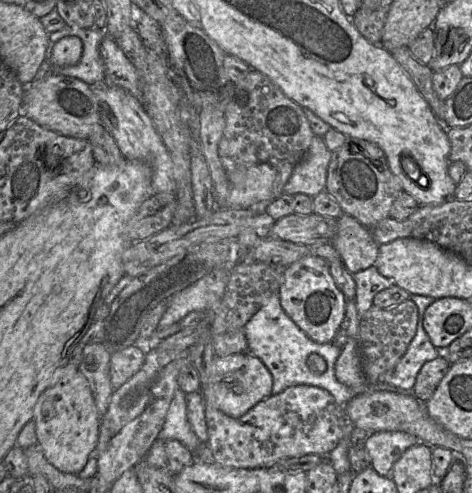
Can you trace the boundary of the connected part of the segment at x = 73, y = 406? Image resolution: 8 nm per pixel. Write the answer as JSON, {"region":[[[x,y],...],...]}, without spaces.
{"region":[[[67,363],[56,370],[43,402],[35,404],[33,420],[46,459],[60,471],[78,475],[96,449],[101,422],[90,384],[79,367]]]}

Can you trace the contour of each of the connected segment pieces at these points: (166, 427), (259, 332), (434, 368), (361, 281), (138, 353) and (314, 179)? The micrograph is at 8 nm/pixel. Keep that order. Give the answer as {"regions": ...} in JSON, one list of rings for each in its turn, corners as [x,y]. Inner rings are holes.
{"regions":[[[[179,387],[172,399],[159,439],[174,439],[194,452],[201,441],[187,419],[186,393]]],[[[279,294],[267,299],[258,312],[243,328],[248,343],[248,351],[258,357],[269,370],[273,378],[272,394],[277,395],[288,387],[310,385],[327,390],[340,405],[345,405],[355,396],[346,385],[335,377],[335,363],[342,351],[333,343],[320,344],[310,339],[285,313]],[[311,354],[320,355],[327,368],[322,374],[313,373],[307,366],[307,358]]],[[[441,353],[439,357],[422,366],[412,391],[420,402],[426,403],[433,396],[441,380],[448,372],[450,365],[450,362]]],[[[375,265],[353,273],[356,282],[356,307],[359,318],[373,305],[373,299],[377,293],[395,285],[394,279],[388,279],[381,275]]],[[[137,345],[128,346],[111,355],[110,379],[114,390],[119,389],[143,366],[146,350]]],[[[314,135],[306,155],[293,169],[283,191],[292,196],[302,193],[314,198],[326,190],[331,155],[323,138]]]]}

